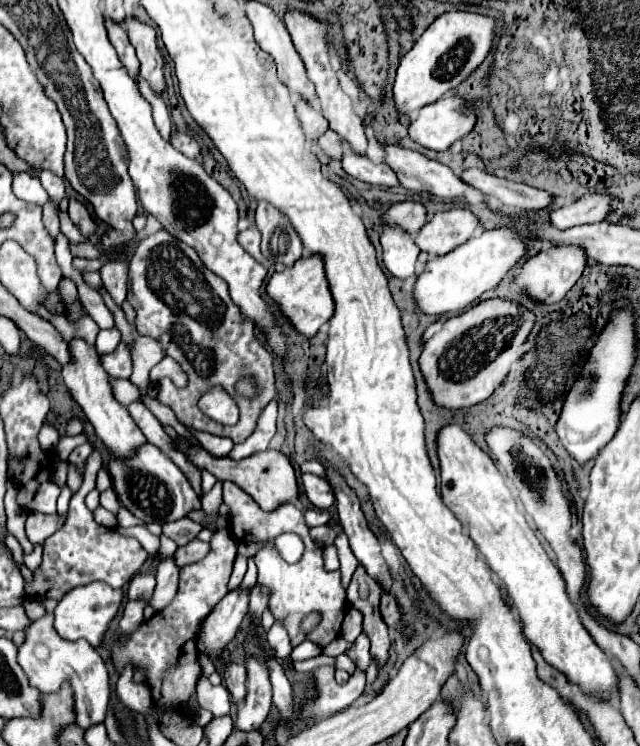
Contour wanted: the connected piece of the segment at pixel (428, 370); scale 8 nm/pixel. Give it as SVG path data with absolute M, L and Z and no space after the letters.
M484 299L478 305L466 309L462 315L454 315L444 321L444 327L424 343L424 351L420 355L420 369L424 373L424 379L432 391L432 397L438 405L448 409L464 409L482 403L488 399L496 387L506 379L512 363L520 357L518 351L526 343L532 327L536 323L534 311L526 309L524 305L518 305L510 299Z

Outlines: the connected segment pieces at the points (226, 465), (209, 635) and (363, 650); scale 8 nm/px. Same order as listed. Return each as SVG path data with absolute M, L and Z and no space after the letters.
M182 441L182 451L188 455L188 459L200 467L200 469L208 469L210 473L214 473L216 479L222 481L234 481L242 491L246 491L264 511L274 511L276 507L284 505L284 503L296 503L298 501L298 483L296 483L296 475L294 475L294 467L290 465L288 457L280 451L262 451L262 453L254 453L246 459L234 461L230 457L212 457L210 453L206 453L202 447L190 449L186 441Z
M236 587L228 591L226 597L210 611L204 621L204 653L210 657L220 657L228 641L238 631L244 615L248 613L248 597L252 589Z
M360 633L358 639L354 641L354 645L350 647L348 651L348 657L358 665L358 667L364 667L364 671L368 669L368 663L370 663L370 639L366 633Z

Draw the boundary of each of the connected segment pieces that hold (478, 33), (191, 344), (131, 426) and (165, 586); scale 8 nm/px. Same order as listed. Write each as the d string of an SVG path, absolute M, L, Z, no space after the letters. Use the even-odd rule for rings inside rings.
M446 11L438 19L434 19L434 23L418 37L414 47L402 57L400 67L396 71L394 103L396 103L398 111L410 113L410 111L422 109L424 105L434 103L442 95L456 89L464 79L468 79L484 63L484 59L490 55L494 41L496 41L496 27L498 27L496 17L480 15L480 13L472 13L472 11Z
M162 229L154 235L144 237L134 247L130 259L128 301L136 311L138 333L156 337L166 349L168 357L172 357L188 375L186 387L176 387L168 377L162 379L158 383L158 403L170 407L184 427L206 431L218 437L230 437L234 443L244 443L254 433L260 413L276 395L274 361L270 351L256 339L252 323L246 321L240 315L238 307L232 303L228 295L228 285L208 267L204 267L202 259L186 243ZM244 375L256 377L260 385L260 395L256 399L238 397L236 407L234 385Z
M80 337L70 339L68 347L70 347L70 361L66 365L62 365L62 377L64 377L66 387L70 389L76 403L82 407L86 419L94 425L98 439L112 453L122 455L122 457L130 455L134 451L134 447L138 447L142 441L146 441L146 437L138 429L138 425L132 419L128 407L116 401L114 391L112 391L112 383L108 379L108 373L102 369L98 351L94 349L94 345L90 345L88 341L84 341Z
M166 557L166 559L160 559L160 565L158 565L158 571L156 571L156 591L150 599L150 605L156 609L156 611L162 611L168 601L172 601L178 593L178 567L174 563L174 557Z

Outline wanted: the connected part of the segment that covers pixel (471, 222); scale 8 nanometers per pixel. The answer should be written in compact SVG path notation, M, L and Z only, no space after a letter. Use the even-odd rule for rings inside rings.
M466 209L438 211L416 235L416 245L430 255L446 255L460 243L466 243L480 231L478 217Z

